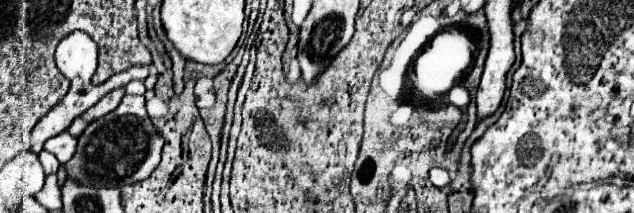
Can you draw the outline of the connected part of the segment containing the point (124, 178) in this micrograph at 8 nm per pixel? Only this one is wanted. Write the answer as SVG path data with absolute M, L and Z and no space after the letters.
M125 95L121 105L111 111L109 115L93 121L77 139L75 155L63 165L67 177L77 181L79 185L91 187L123 187L133 185L153 173L159 165L163 139L157 137L159 143L153 139L157 137L147 111L145 111L145 97Z

